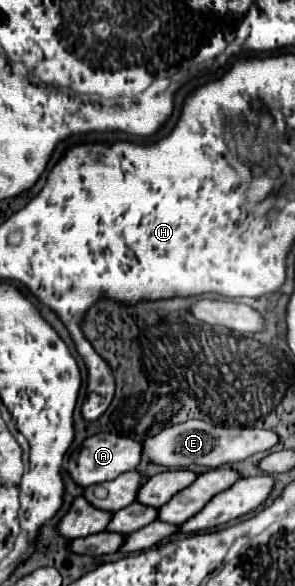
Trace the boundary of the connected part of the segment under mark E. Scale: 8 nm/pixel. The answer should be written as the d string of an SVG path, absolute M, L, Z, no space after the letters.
M187 420L181 424L173 424L163 428L159 434L143 440L143 458L153 464L165 466L167 470L181 470L193 464L205 468L219 468L229 462L245 460L257 452L271 450L277 444L277 436L271 430L257 430L257 428L223 428L213 426L203 420Z

